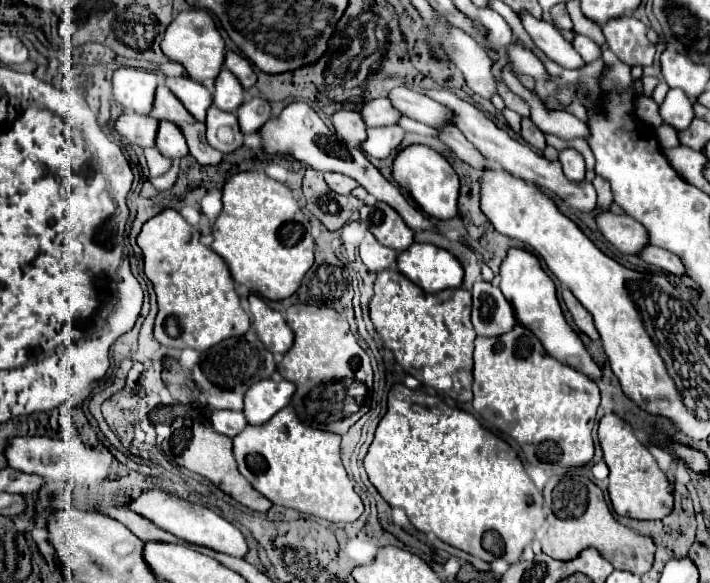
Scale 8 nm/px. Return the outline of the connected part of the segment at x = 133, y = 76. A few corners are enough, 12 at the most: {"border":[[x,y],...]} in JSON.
{"border":[[118,68],[112,76],[116,102],[148,114],[156,74]]}

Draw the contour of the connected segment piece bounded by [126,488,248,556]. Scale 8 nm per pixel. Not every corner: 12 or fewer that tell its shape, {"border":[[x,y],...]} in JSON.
{"border":[[160,488],[126,508],[190,544],[232,556],[244,534],[210,508]]}

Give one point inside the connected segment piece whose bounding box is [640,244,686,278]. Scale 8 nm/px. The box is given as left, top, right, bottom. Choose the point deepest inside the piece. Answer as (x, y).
(659, 257)

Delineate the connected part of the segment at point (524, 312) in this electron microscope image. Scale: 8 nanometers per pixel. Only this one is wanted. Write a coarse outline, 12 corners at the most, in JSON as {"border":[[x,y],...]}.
{"border":[[510,248],[500,290],[550,356],[600,378],[540,260]]}

